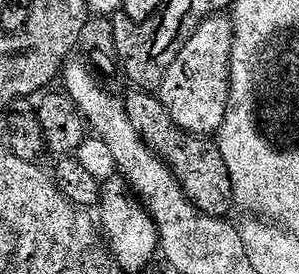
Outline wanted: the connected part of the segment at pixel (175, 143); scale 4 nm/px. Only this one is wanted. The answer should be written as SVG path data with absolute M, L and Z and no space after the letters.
M131 92L135 94L126 95L125 105L127 107L127 115L129 120L133 120L133 128L137 128L137 132L156 154L171 167L175 173L177 181L183 185L183 190L187 194L187 199L192 202L203 214L208 214L211 218L226 219L227 213L230 212L231 206L236 205L235 193L231 191L231 171L225 168L225 156L221 156L218 145L214 141L208 140L206 137L198 134L190 134L188 130L182 130L174 120L169 116L169 112L159 101L158 97L151 92Z

